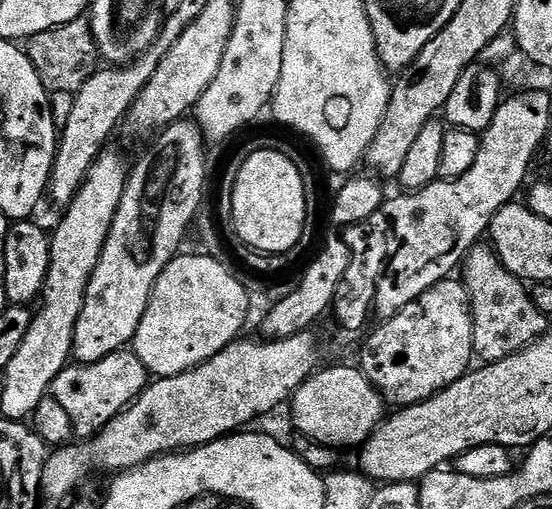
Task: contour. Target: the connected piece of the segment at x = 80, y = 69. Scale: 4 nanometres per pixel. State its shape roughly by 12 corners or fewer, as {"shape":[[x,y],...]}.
{"shape":[[87,17],[27,39],[45,90],[75,95],[100,50]]}

